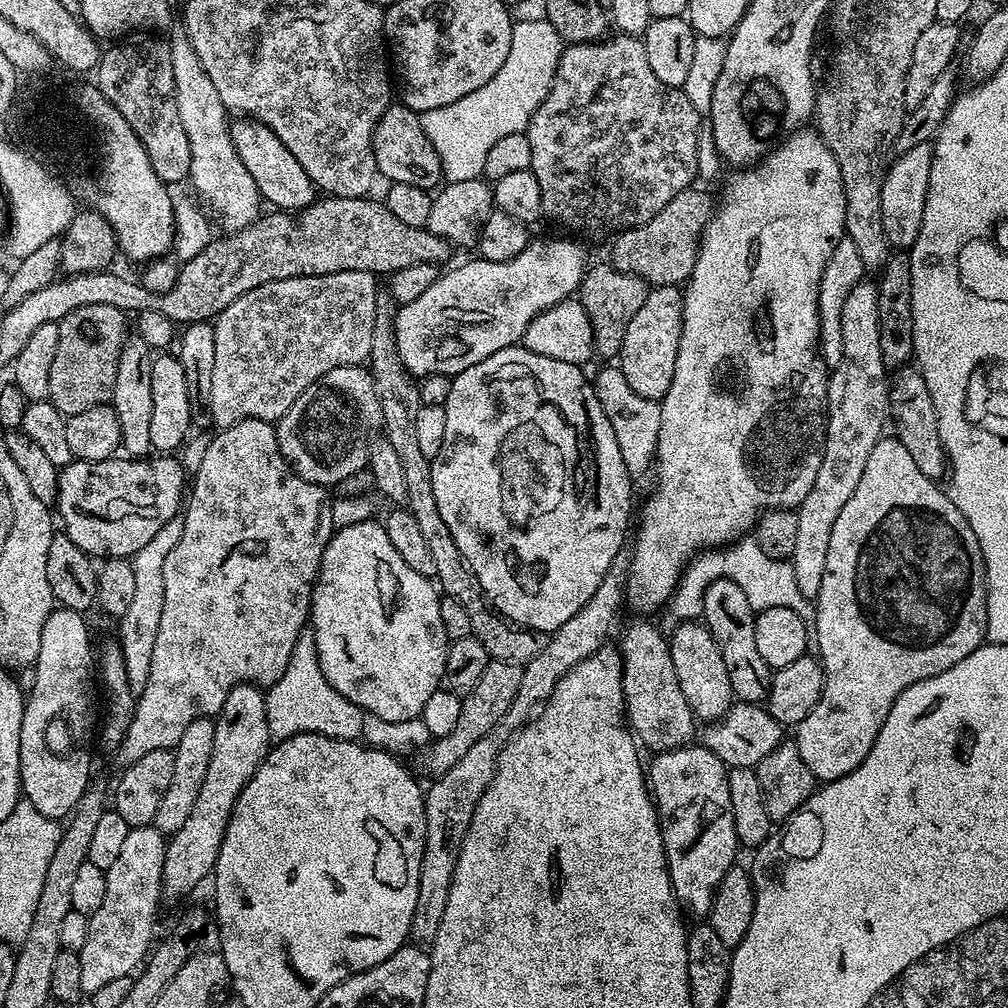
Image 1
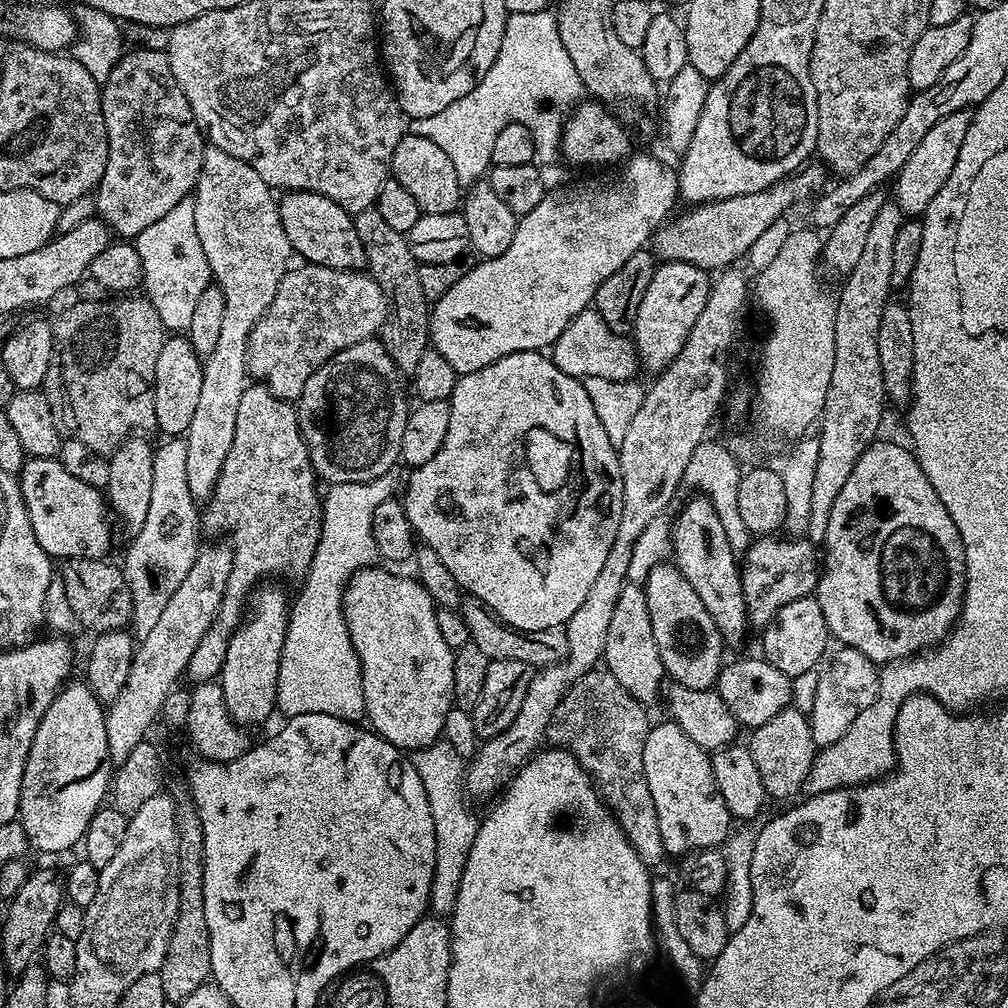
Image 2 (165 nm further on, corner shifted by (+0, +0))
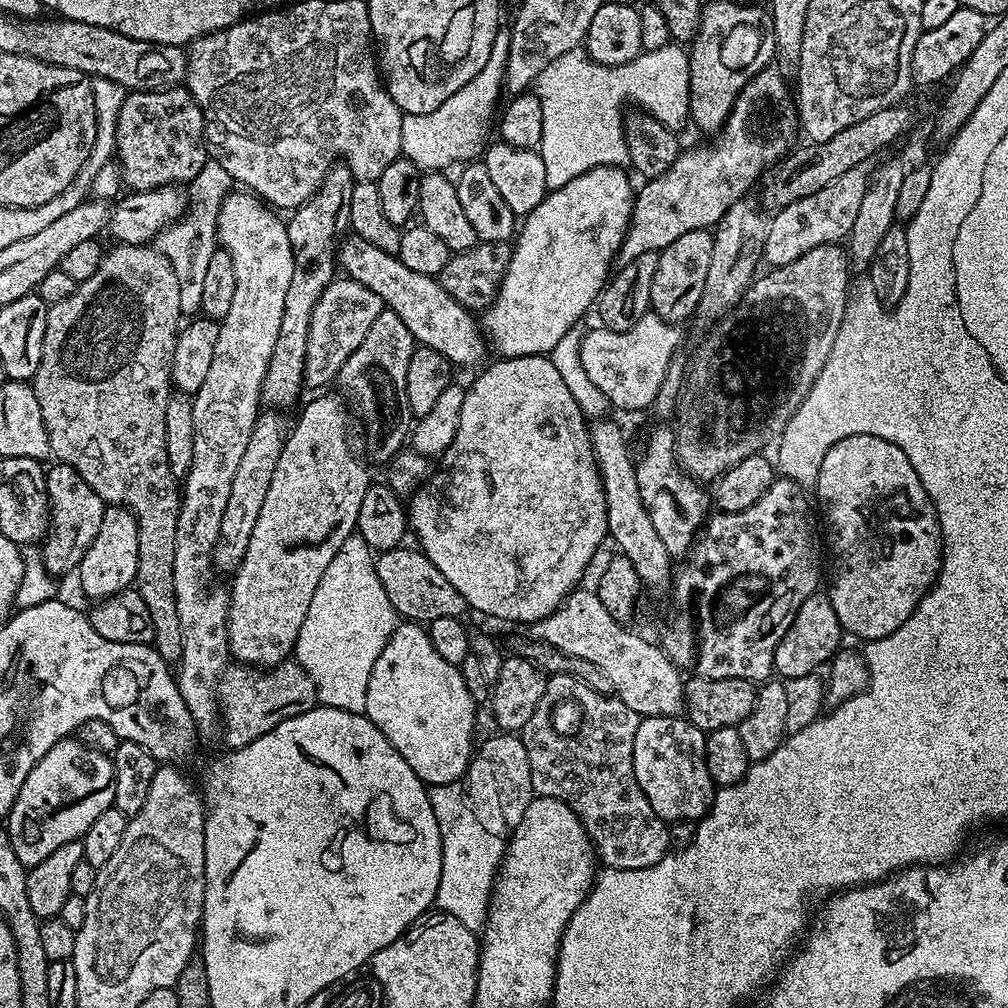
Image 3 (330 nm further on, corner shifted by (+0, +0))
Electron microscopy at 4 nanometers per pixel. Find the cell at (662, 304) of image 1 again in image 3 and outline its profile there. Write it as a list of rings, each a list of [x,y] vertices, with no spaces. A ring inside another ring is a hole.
[[[707,228],[690,230],[670,246],[659,249],[658,270],[654,270],[654,286],[650,286],[651,311],[679,325],[687,316],[697,315],[702,290],[706,290],[706,273],[710,270],[710,250],[714,250],[712,232]]]

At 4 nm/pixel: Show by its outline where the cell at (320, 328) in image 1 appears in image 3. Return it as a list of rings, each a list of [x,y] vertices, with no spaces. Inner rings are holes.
[[[334,278],[322,290],[318,306],[310,314],[310,336],[306,342],[306,362],[304,363],[304,383],[309,389],[324,390],[335,381],[336,375],[346,366],[346,358],[362,346],[362,338],[374,326],[374,318],[385,312],[382,298],[374,290],[366,290],[358,282],[347,278]]]

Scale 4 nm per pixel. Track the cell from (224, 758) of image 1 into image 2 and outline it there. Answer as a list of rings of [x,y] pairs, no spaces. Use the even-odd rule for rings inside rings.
[[[264,587],[252,594],[250,611],[230,638],[218,677],[230,718],[248,730],[252,730],[255,724],[266,723],[272,712],[277,711],[278,666],[282,662],[282,646],[288,629],[289,597],[284,597],[280,588]]]

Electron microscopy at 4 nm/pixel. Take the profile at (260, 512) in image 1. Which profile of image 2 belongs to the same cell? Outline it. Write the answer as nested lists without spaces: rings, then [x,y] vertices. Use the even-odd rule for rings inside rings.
[[[249,383],[242,398],[238,398],[238,422],[234,422],[234,442],[230,446],[230,454],[226,454],[218,482],[202,508],[202,528],[205,533],[208,531],[212,538],[219,537],[216,536],[219,532],[232,535],[232,573],[216,620],[206,634],[202,634],[202,642],[198,642],[194,654],[190,654],[187,679],[192,679],[196,684],[206,684],[219,677],[230,638],[240,627],[246,605],[263,576],[285,576],[295,582],[303,581],[318,550],[322,530],[322,496],[319,491],[316,493],[316,484],[318,477],[300,433],[295,407],[287,400],[278,399],[263,384]]]

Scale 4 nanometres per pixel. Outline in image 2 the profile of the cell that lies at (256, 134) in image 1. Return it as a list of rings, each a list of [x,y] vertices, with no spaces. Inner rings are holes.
[[[285,191],[279,197],[278,203],[282,230],[286,230],[286,238],[293,253],[297,257],[301,256],[301,261],[338,270],[360,270],[365,267],[366,254],[358,238],[353,213],[338,206],[338,202],[330,202],[330,198],[313,192]]]

